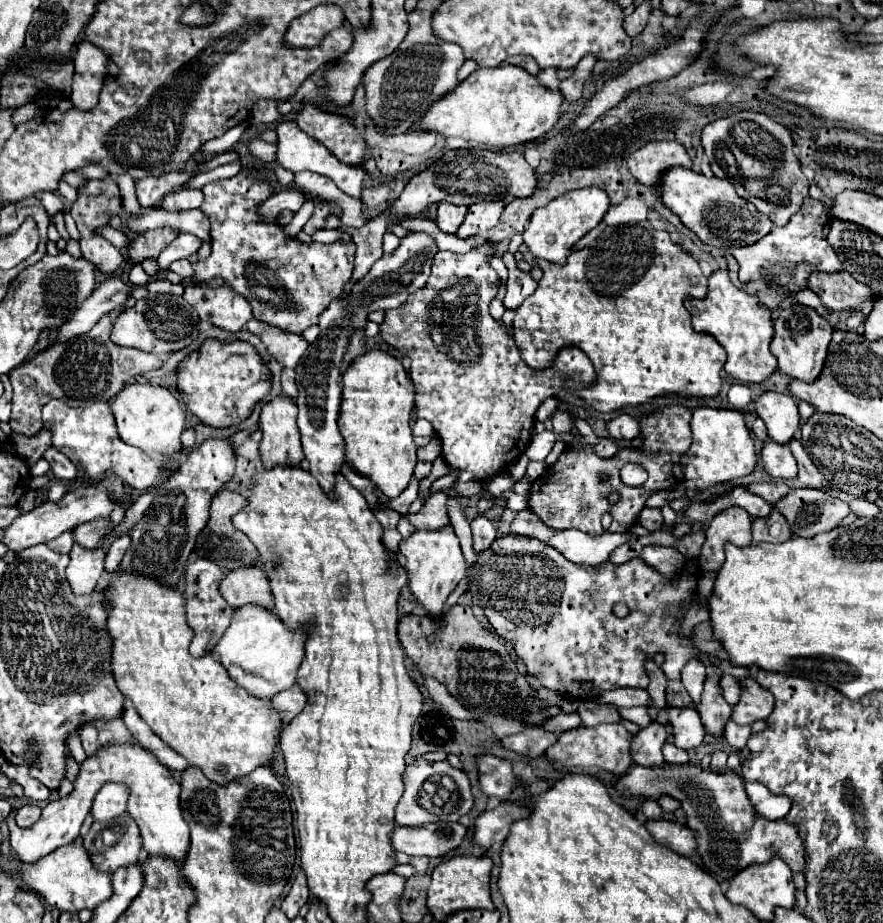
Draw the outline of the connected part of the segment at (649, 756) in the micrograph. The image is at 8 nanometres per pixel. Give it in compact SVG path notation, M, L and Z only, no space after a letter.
M651 723L631 739L631 757L637 765L661 765L661 747L667 739L667 731L661 723Z

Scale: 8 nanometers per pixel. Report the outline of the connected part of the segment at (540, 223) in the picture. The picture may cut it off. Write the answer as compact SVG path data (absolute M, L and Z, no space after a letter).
M577 189L551 201L543 209L535 209L529 227L523 231L523 243L535 257L547 259L557 265L565 265L571 247L593 227L597 227L609 209L609 197L601 189Z

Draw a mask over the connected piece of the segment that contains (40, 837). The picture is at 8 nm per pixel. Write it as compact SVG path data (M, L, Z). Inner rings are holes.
M137 743L129 745L109 745L97 753L97 757L85 759L81 765L81 771L75 779L75 789L69 797L51 801L43 807L43 813L39 821L35 821L31 827L21 829L17 825L9 825L11 831L11 849L21 863L35 863L37 859L49 855L61 845L69 845L77 839L79 829L87 813L91 811L93 797L97 795L99 787L103 787L107 781L121 781L127 783L131 789L127 811L137 821L141 829L143 849L151 857L165 857L175 861L179 867L183 865L187 851L189 851L189 825L183 819L181 807L179 807L179 785L173 779L171 771L163 767L149 751L139 747Z

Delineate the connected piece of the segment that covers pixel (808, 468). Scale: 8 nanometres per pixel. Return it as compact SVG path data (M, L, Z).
M793 441L793 445L789 445L789 449L793 451L793 455L795 455L797 463L799 463L801 473L799 473L799 477L797 477L797 479L803 483L803 487L821 489L823 487L831 486L831 483L827 481L825 477L817 471L817 467L811 463L811 459L809 459L807 451L803 449L803 445L801 445L799 441Z

